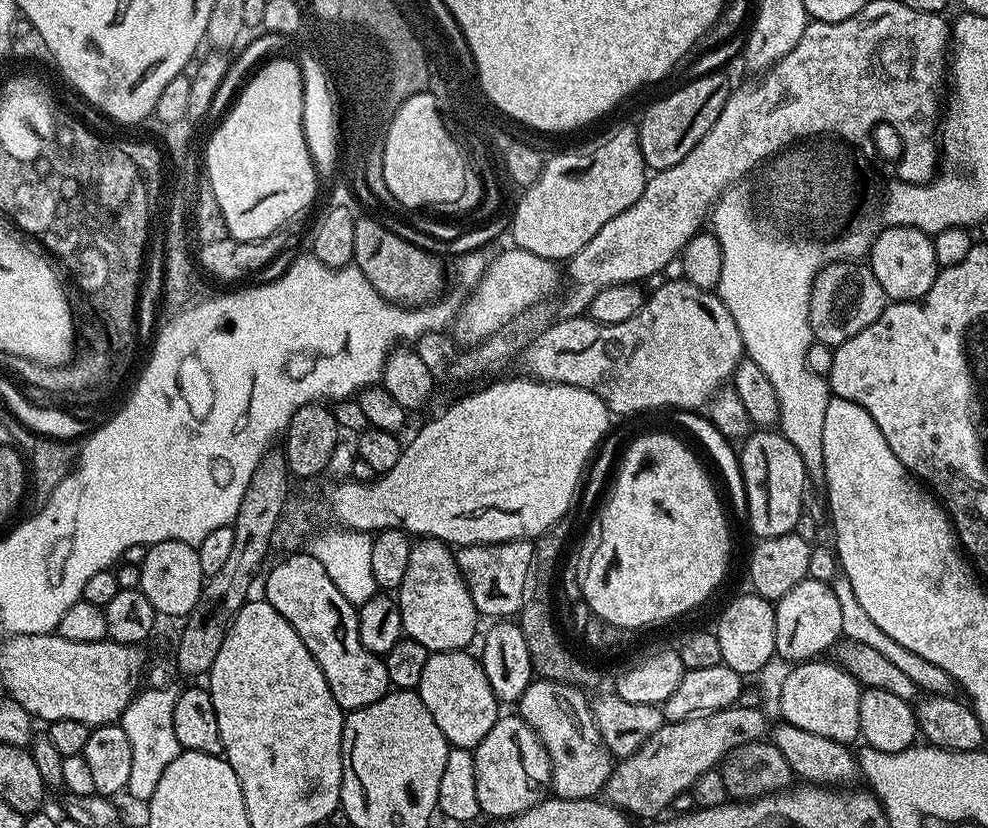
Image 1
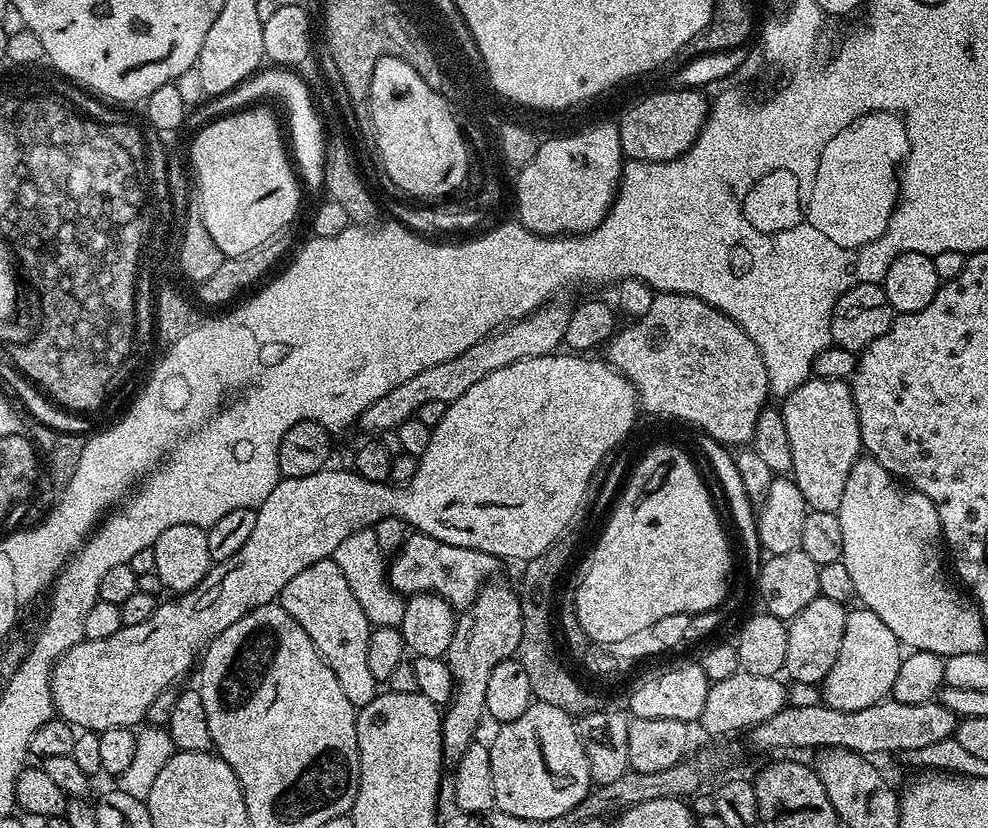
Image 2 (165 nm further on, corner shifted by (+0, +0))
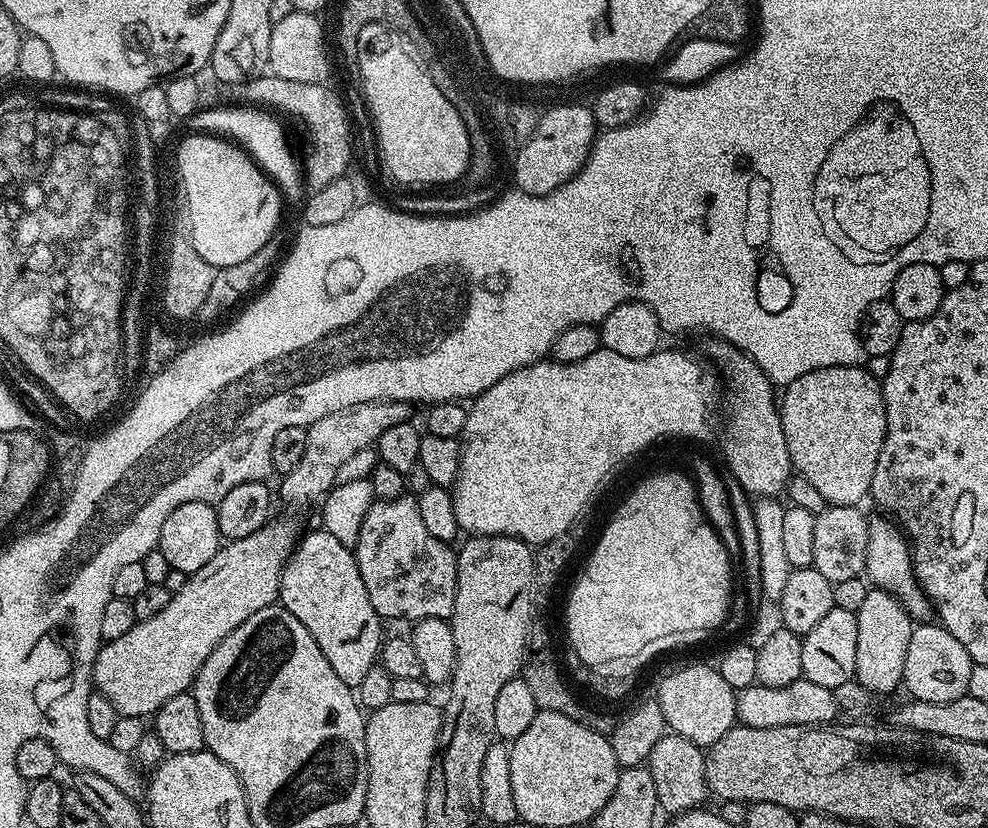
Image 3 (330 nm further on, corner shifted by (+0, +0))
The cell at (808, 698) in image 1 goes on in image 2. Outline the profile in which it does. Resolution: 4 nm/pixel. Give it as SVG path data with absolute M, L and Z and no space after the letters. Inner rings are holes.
M856 606L848 612L846 634L842 634L838 658L822 681L822 703L827 708L842 712L866 710L866 706L880 703L892 691L901 659L902 645L894 630L890 630L874 610Z

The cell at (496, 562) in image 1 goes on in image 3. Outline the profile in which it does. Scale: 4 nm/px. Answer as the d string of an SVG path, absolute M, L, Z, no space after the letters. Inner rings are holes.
M401 494L395 500L372 503L362 518L354 555L362 582L366 582L366 594L385 621L451 617L456 597L456 552L426 530L413 497Z

